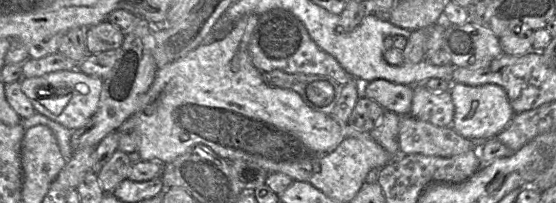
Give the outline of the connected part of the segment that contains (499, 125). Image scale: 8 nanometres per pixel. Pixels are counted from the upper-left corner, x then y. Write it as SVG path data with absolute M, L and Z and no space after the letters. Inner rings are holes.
M452 83L450 93L455 108L451 126L461 136L471 141L488 140L495 137L507 127L515 115L505 90L496 84L469 86Z

